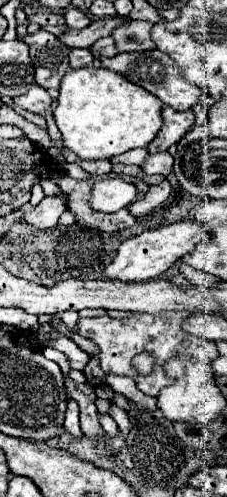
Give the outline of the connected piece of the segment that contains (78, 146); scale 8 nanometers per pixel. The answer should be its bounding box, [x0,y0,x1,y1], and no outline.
[54,68,162,160]

